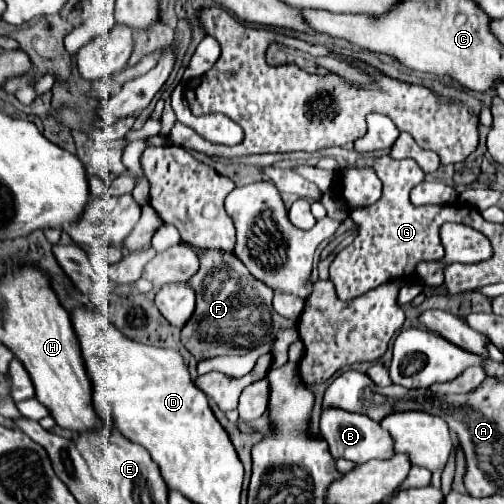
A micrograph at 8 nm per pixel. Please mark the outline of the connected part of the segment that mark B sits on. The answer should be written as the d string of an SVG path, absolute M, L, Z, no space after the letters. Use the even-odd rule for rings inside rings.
M325 407L321 413L321 423L319 423L323 439L329 443L329 451L335 459L351 459L355 463L365 463L371 459L389 459L393 455L393 441L391 435L381 429L379 423L371 421L369 417L363 417L361 413L347 413L343 409L335 407Z

